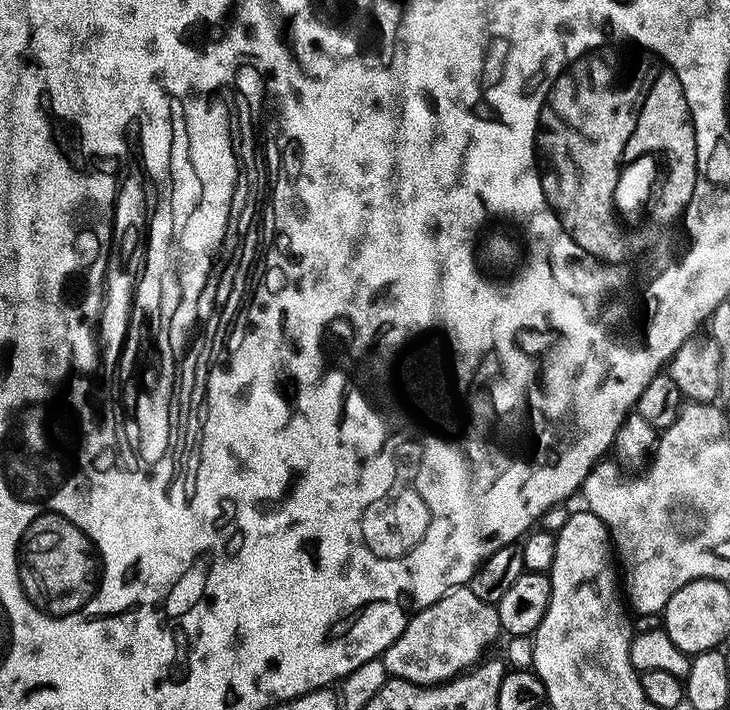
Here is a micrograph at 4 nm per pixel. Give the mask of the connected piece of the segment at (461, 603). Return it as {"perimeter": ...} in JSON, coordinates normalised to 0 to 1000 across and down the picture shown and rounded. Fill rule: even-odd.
{"perimeter":[[[640,825],[616,831],[605,842],[600,842],[595,854],[584,854],[584,859],[567,865],[556,887],[551,887],[551,893],[545,893],[545,899],[540,899],[540,904],[527,915],[523,934],[532,945],[530,951],[568,963],[605,963],[610,958],[621,958],[632,946],[640,946],[664,923],[663,911],[668,907],[668,868],[671,873],[671,854],[660,848],[660,842],[653,842],[649,831]]]}

